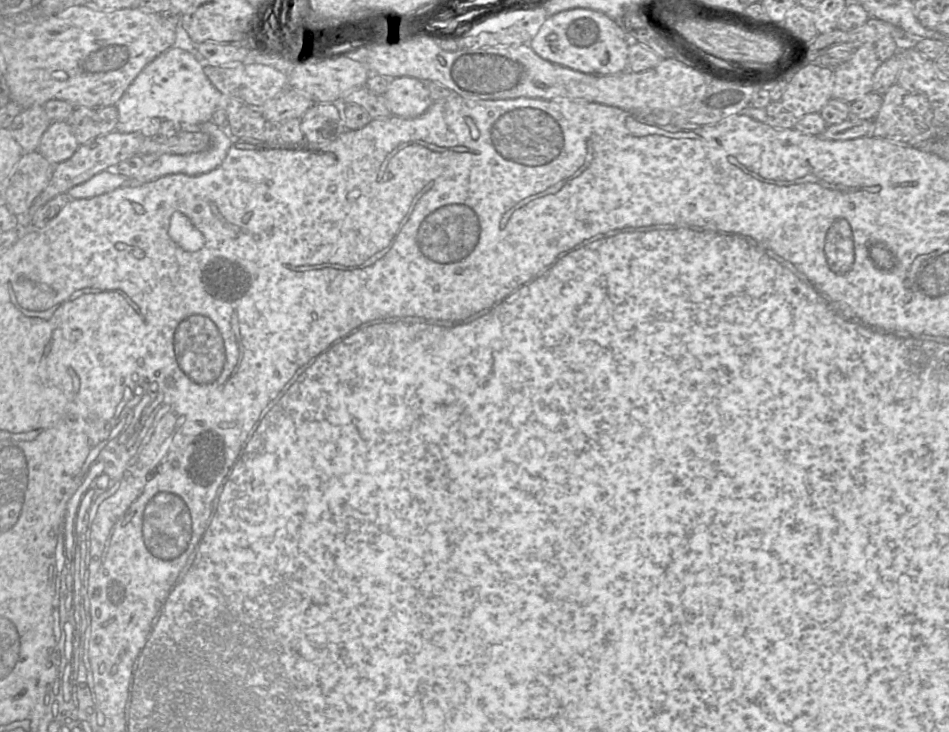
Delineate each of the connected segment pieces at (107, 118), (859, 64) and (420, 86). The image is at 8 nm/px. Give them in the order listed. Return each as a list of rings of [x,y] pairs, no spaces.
[[[115,105],[99,108],[75,107],[66,122],[81,145],[116,130],[118,110]]]
[[[874,43],[859,47],[852,57],[833,69],[832,98],[848,104],[873,91],[873,77],[880,65]]]
[[[408,76],[395,78],[384,98],[391,115],[401,118],[421,116],[433,103],[426,84]]]

